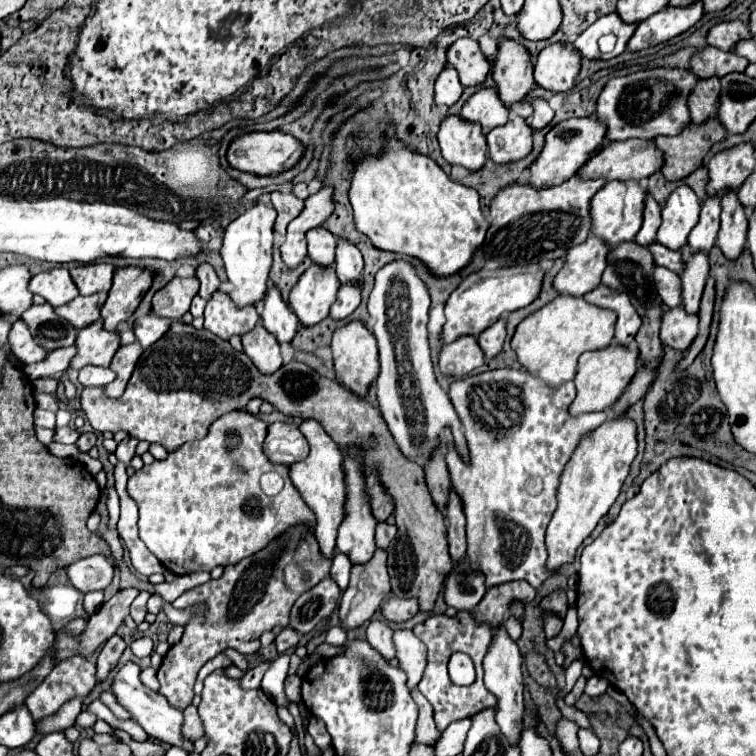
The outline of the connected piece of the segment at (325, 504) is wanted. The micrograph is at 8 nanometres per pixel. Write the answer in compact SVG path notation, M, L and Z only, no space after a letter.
M305 420L299 428L303 436L307 438L311 452L303 462L291 464L291 480L303 500L309 504L309 508L317 516L317 528L315 528L315 538L319 542L319 550L325 558L335 556L335 538L337 538L337 528L345 518L345 502L347 502L347 492L345 492L345 472L343 472L343 454L337 450L337 444L331 440L331 436L321 428L319 422L315 420Z

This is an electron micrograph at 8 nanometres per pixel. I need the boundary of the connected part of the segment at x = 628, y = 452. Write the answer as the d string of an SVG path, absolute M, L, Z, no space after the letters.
M621 416L607 420L595 432L581 440L579 448L575 450L561 476L561 486L557 492L559 506L547 526L549 558L545 568L549 572L557 572L563 564L571 564L575 560L577 548L583 544L587 536L591 536L599 520L609 512L609 508L617 500L621 486L629 474L629 466L637 456L635 434L635 422L631 422L627 416Z

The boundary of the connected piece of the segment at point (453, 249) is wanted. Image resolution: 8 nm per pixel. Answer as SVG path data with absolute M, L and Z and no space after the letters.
M389 126L387 150L383 156L379 158L369 156L369 158L357 160L355 174L351 180L349 200L353 204L357 230L365 234L375 248L417 258L437 278L453 276L459 270L463 270L471 262L475 250L483 246L485 232L489 228L479 208L479 194L473 188L467 188L449 180L449 176L431 158L421 156L409 146L401 144L395 138L393 126Z

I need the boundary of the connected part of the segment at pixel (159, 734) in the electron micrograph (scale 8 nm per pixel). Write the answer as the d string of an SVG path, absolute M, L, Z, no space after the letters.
M127 662L115 676L115 682L113 682L113 694L117 696L117 700L133 714L133 718L139 722L139 726L149 734L149 738L153 740L159 740L159 742L165 742L169 746L179 746L183 748L187 754L193 752L193 740L185 738L181 728L183 728L183 712L173 708L165 696L159 696L157 692L145 688L139 680L139 666L133 664L133 662Z

